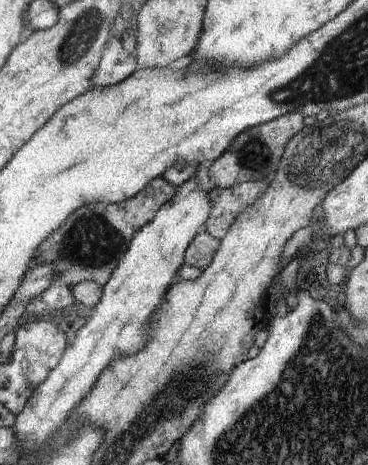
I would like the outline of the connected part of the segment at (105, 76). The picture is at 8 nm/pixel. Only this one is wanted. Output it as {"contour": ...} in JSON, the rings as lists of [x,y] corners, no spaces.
{"contour":[[[111,36],[101,54],[96,72],[89,78],[89,87],[94,90],[117,85],[129,79],[136,72],[136,68],[134,54],[127,53],[122,47],[122,41]]]}

